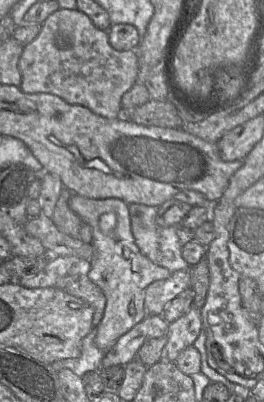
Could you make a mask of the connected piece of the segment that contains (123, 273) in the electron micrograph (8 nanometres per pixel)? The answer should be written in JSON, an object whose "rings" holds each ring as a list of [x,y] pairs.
{"rings":[[[72,193],[69,199],[69,206],[92,230],[91,244],[94,248],[94,256],[88,276],[102,290],[106,298],[105,311],[97,328],[95,344],[100,350],[108,352],[122,335],[147,316],[145,311],[146,288],[155,281],[167,279],[171,272],[154,264],[140,252],[131,231],[129,207],[123,200],[118,198],[94,199]]]}

